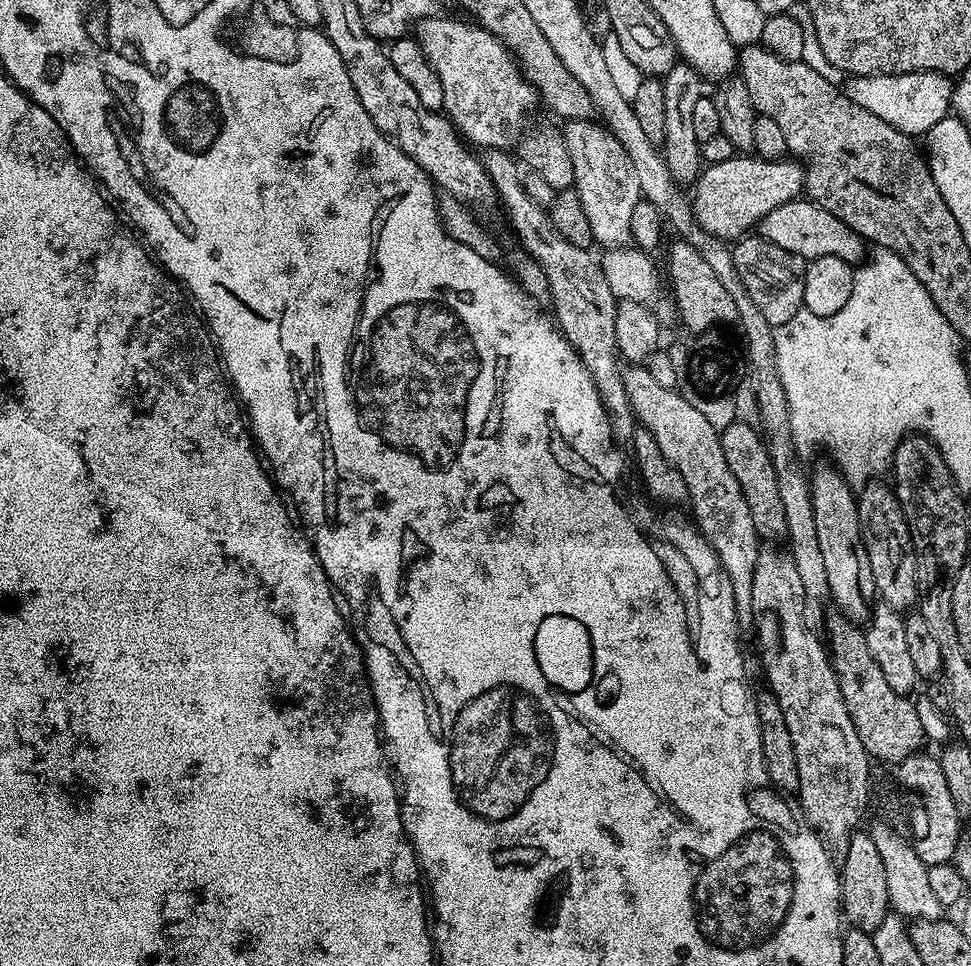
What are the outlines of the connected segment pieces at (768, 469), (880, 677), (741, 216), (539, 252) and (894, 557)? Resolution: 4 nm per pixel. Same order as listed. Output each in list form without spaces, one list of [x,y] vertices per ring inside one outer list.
[[[743,420],[730,423],[720,432],[723,454],[726,464],[734,478],[738,480],[739,488],[750,506],[750,514],[754,519],[754,528],[761,538],[783,537],[786,531],[785,510],[778,489],[778,478],[770,460],[769,450],[761,433]]]
[[[839,612],[825,617],[824,632],[828,634],[826,640],[832,669],[836,672],[846,710],[869,757],[873,761],[885,760],[889,766],[895,766],[921,751],[926,739],[914,703],[907,695],[895,692],[886,682],[881,667],[874,662],[866,646],[864,632]]]
[[[737,154],[726,158],[726,162],[707,165],[694,183],[696,193],[691,193],[692,212],[696,221],[712,236],[735,242],[751,233],[770,214],[786,202],[797,199],[804,192],[804,165],[792,158],[763,160],[755,154]]]
[[[488,150],[483,153],[482,159],[496,191],[499,207],[504,207],[509,224],[528,251],[525,253],[536,260],[546,274],[550,305],[556,310],[555,323],[586,366],[590,378],[594,378],[594,390],[598,390],[604,403],[613,438],[617,444],[627,445],[638,431],[638,421],[632,413],[630,400],[626,398],[622,357],[618,350],[618,338],[614,335],[614,314],[618,301],[610,290],[610,282],[606,282],[597,257],[592,257],[593,253],[587,248],[566,242],[566,238],[558,234],[549,210],[542,209],[527,194],[525,177],[515,155],[504,150]]]
[[[883,479],[868,481],[859,489],[856,505],[858,506],[858,522],[862,530],[862,542],[866,546],[866,558],[870,558],[870,571],[874,573],[874,586],[879,599],[897,610],[908,610],[918,600],[918,570],[916,569],[916,551],[910,538],[910,526],[904,517],[902,506],[898,502],[891,483],[883,484]]]

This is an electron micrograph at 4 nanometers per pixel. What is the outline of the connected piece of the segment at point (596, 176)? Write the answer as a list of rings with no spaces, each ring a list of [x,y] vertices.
[[[595,119],[569,120],[562,131],[566,150],[570,150],[570,162],[574,162],[574,187],[582,202],[582,210],[586,210],[593,241],[597,245],[604,244],[605,249],[631,245],[630,217],[642,197],[630,154],[626,154],[622,142]]]

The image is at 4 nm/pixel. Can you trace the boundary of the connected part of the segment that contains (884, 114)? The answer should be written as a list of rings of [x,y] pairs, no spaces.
[[[907,72],[897,76],[853,76],[842,90],[858,106],[870,110],[870,114],[890,122],[894,130],[913,138],[923,137],[942,118],[949,115],[952,106],[954,80],[942,72]]]

